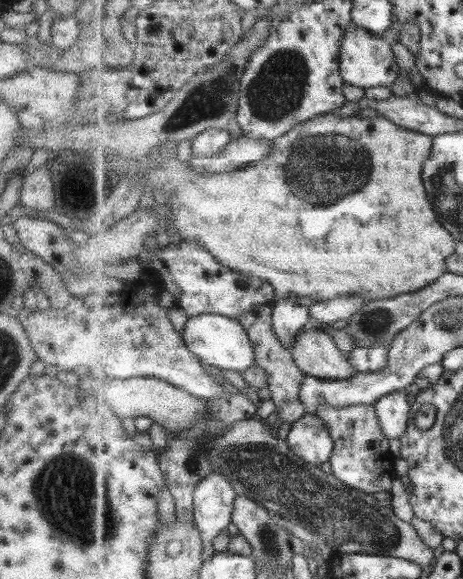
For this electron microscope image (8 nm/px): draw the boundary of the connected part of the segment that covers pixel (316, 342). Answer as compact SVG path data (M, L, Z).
M309 326L295 338L293 348L296 364L305 374L328 380L353 379L358 374L327 331Z

